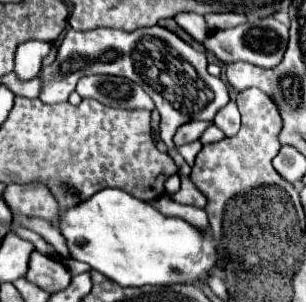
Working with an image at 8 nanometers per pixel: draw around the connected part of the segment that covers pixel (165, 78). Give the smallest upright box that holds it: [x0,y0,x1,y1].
[37,25,229,175]

